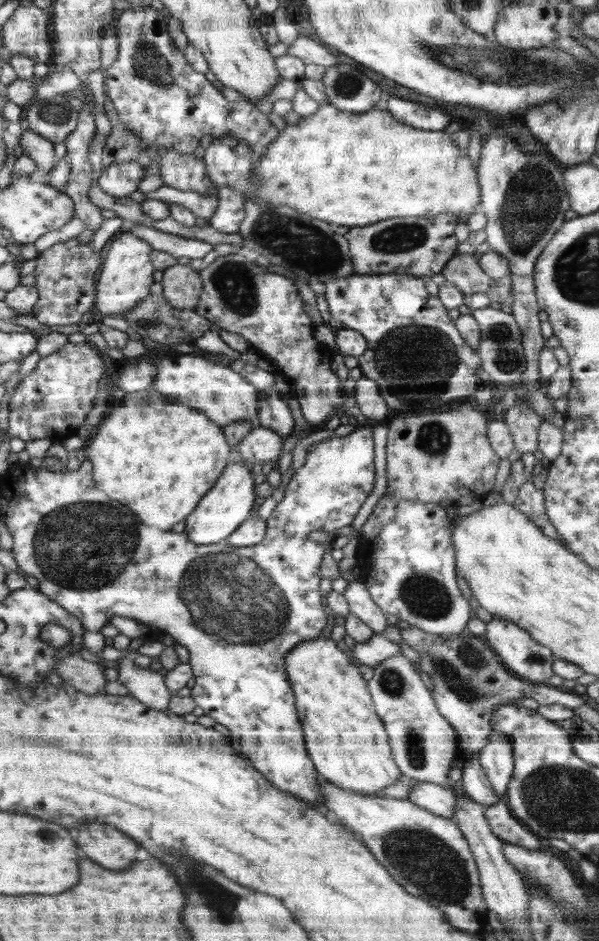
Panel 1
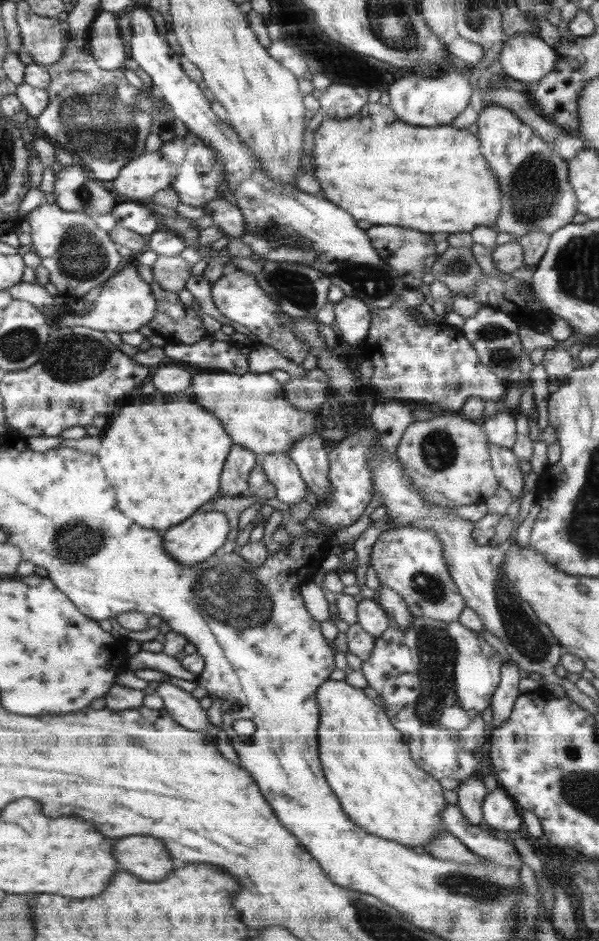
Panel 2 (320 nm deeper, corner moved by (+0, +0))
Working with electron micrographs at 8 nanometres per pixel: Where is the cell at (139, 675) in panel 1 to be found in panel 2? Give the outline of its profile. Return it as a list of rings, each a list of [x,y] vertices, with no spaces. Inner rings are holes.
[[[169,682],[160,683],[153,692],[162,698],[163,708],[180,726],[196,732],[209,732],[217,740],[220,728],[208,721],[207,710],[202,708],[197,698]]]

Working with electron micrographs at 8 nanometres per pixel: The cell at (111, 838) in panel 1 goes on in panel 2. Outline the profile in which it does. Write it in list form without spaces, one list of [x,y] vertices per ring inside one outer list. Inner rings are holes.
[[[130,836],[118,840],[118,860],[126,866],[128,872],[142,876],[146,880],[166,878],[179,864],[176,862],[162,840],[152,836]]]

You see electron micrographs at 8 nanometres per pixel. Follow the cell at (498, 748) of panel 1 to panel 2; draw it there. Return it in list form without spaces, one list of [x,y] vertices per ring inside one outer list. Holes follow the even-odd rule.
[[[509,661],[502,665],[500,682],[491,698],[493,717],[492,722],[489,724],[491,726],[490,729],[501,726],[510,716],[515,705],[515,700],[521,695],[518,689],[520,679],[520,668],[518,664]]]

